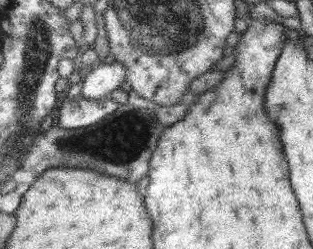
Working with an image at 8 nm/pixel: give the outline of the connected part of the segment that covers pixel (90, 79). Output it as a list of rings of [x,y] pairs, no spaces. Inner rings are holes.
[[[116,61],[94,64],[91,70],[81,77],[80,96],[85,100],[99,100],[108,97],[111,91],[123,84],[124,70]]]

